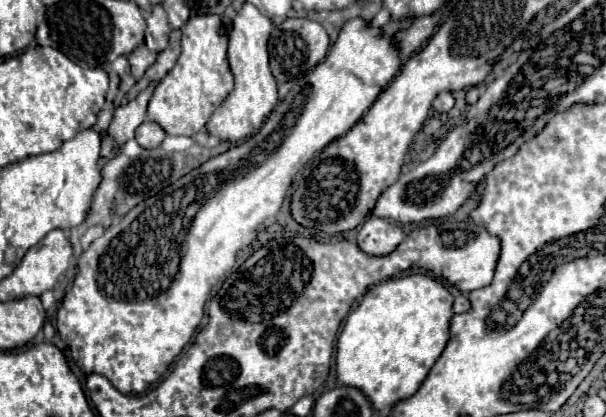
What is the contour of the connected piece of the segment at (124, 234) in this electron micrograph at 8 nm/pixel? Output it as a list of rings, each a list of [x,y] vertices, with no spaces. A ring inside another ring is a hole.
[[[352,18],[344,24],[336,44],[330,48],[326,60],[322,60],[304,80],[302,86],[294,86],[288,96],[284,98],[284,102],[280,106],[276,106],[276,110],[268,116],[268,120],[264,122],[264,126],[258,130],[258,134],[254,134],[250,140],[246,140],[246,146],[234,146],[224,154],[218,154],[214,158],[210,158],[208,162],[204,162],[200,168],[188,172],[186,176],[182,176],[180,180],[176,180],[174,184],[170,184],[168,188],[164,188],[164,192],[160,192],[154,198],[148,198],[144,202],[140,202],[138,206],[134,206],[118,224],[110,226],[100,238],[96,238],[90,248],[86,252],[82,252],[80,260],[78,260],[78,274],[74,278],[74,286],[64,294],[64,300],[58,308],[58,334],[64,340],[64,344],[70,348],[70,354],[74,358],[74,362],[80,366],[80,370],[84,374],[100,374],[106,376],[112,386],[122,392],[122,394],[144,394],[146,388],[150,388],[154,382],[158,382],[164,372],[170,368],[170,364],[176,360],[176,356],[184,350],[184,346],[190,342],[192,334],[196,332],[202,316],[204,316],[204,304],[210,296],[212,286],[220,280],[220,276],[228,274],[236,262],[236,252],[244,246],[250,246],[250,242],[256,236],[256,230],[262,222],[270,220],[272,216],[278,214],[290,182],[294,178],[294,174],[308,162],[312,160],[324,146],[328,146],[332,140],[344,136],[344,132],[348,132],[348,128],[352,128],[352,124],[356,124],[356,120],[360,120],[360,116],[364,116],[364,112],[374,104],[376,96],[388,86],[388,82],[394,78],[394,74],[400,70],[400,56],[394,48],[394,42],[390,38],[382,38],[378,28],[370,28],[362,18]]]

